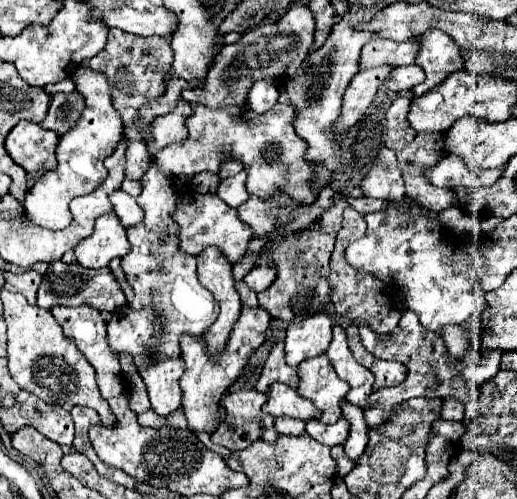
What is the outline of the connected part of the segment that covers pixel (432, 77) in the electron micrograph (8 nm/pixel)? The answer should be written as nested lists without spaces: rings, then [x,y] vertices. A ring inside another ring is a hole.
[[[432,29],[422,35],[422,49],[416,57],[416,65],[424,69],[426,79],[424,83],[410,89],[412,97],[432,91],[450,73],[464,69],[464,59],[460,57],[460,47],[454,43],[450,35],[446,35],[440,29]]]

